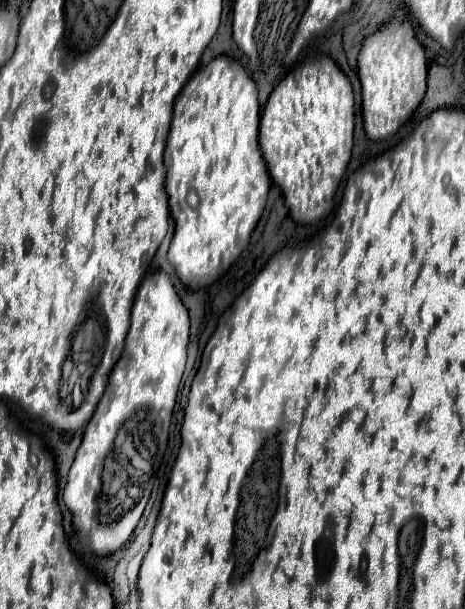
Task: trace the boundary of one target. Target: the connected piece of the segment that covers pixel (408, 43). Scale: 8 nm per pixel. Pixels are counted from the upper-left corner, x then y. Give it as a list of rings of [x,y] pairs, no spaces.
[[[395,16],[363,42],[359,52],[359,80],[363,86],[363,122],[371,140],[383,140],[395,134],[417,110],[427,90],[427,58],[415,38],[409,20]]]

